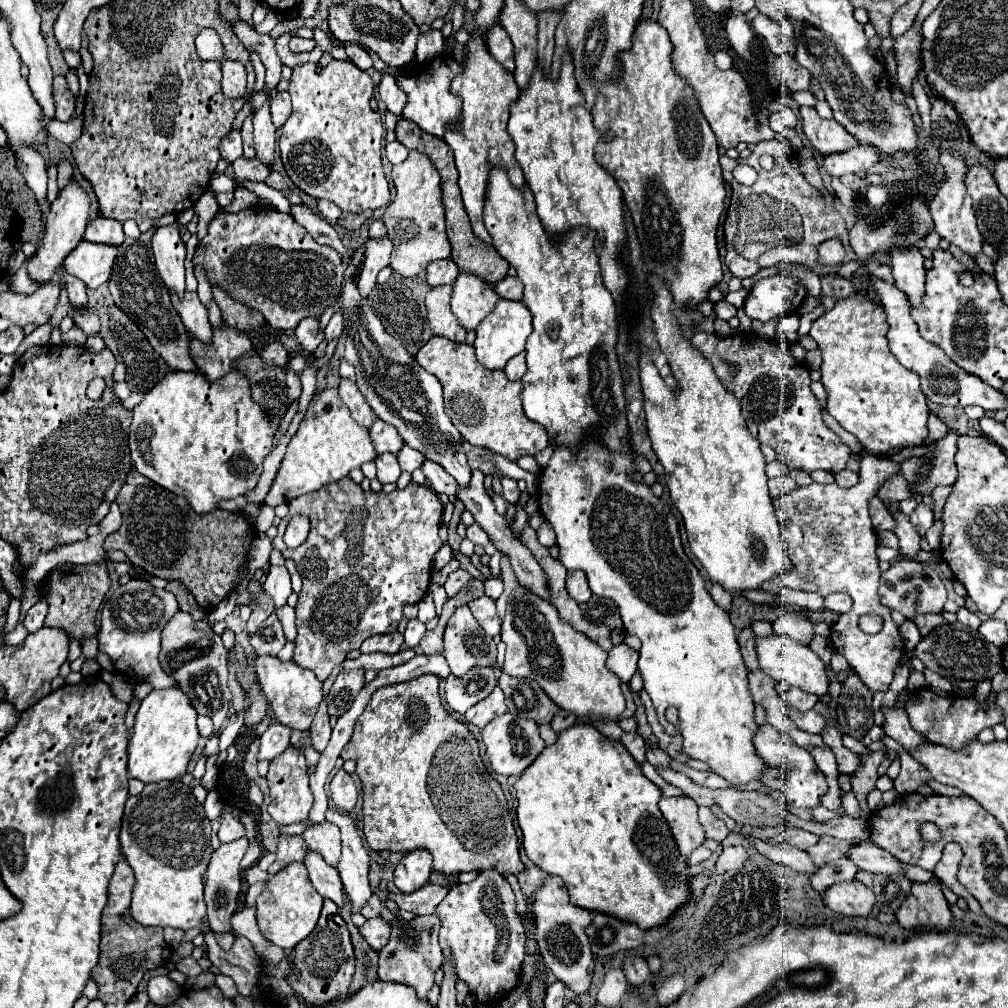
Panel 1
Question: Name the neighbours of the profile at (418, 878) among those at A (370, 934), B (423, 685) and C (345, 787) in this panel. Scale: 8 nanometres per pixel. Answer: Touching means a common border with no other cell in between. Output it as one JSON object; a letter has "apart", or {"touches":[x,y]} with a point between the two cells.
{"A":"apart","B":{"touches":[423,850]},"C":"apart"}

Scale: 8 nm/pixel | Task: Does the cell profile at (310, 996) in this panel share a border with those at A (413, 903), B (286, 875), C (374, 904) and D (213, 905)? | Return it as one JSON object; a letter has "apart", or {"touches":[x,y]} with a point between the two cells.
{"A":"apart","B":{"touches":[313,929]},"C":"apart","D":"apart"}

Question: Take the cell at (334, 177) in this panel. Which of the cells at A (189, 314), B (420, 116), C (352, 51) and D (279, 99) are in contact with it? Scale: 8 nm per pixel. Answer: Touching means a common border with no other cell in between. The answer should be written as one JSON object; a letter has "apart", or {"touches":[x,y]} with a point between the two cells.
{"A":"apart","B":"apart","C":{"touches":[356,65]},"D":{"touches":[291,109]}}

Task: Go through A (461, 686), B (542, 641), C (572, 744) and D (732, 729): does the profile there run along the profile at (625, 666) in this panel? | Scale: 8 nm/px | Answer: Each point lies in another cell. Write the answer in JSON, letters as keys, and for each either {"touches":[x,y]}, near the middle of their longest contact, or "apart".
{"A":"apart","B":{"touches":[610,670]},"C":"apart","D":{"touches":[637,660]}}

